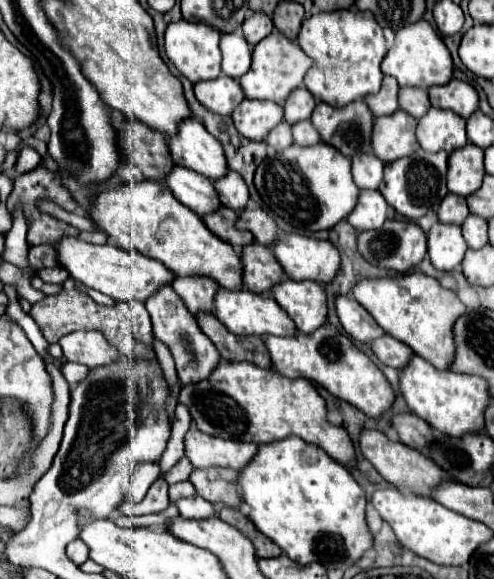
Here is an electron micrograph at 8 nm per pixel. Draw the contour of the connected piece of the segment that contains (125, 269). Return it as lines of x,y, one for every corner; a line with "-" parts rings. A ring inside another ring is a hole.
62,236
60,240
56,240
54,244
56,250
56,262
68,270
68,274
94,288
100,290
102,294
118,300
130,300
130,298
138,298
140,302
144,302
150,294
154,294
154,290
158,290
158,286
170,284
174,280
174,274
170,270
166,270
166,266
162,266
162,262
158,260
150,260
142,254
138,254
136,250
122,250
116,248
112,244
104,244
104,246
96,246
96,244
88,244
84,240
80,240
78,236

